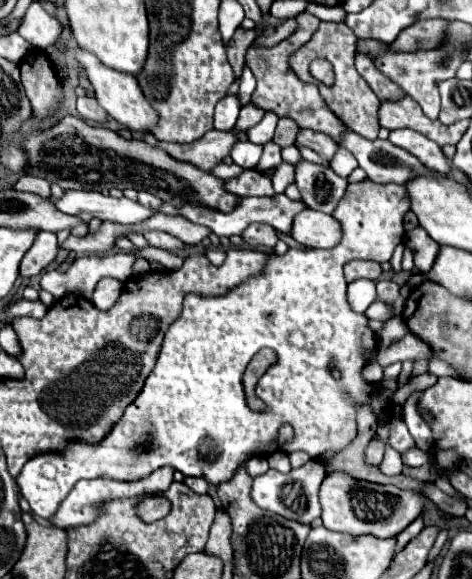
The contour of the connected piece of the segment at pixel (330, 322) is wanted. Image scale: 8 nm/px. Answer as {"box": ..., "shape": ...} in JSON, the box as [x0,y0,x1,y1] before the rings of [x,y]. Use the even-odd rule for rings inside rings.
{"box":[17,178,411,520],"shape":[[[365,178],[365,180],[357,182],[357,184],[349,184],[345,196],[341,198],[341,202],[337,204],[337,208],[335,208],[335,212],[333,212],[333,216],[335,216],[335,218],[341,222],[341,226],[343,226],[343,238],[341,238],[341,242],[339,242],[335,248],[331,248],[331,250],[295,250],[295,248],[291,248],[291,250],[289,250],[287,254],[283,254],[283,256],[271,254],[271,256],[269,256],[269,262],[267,262],[267,266],[265,266],[265,270],[269,270],[269,272],[267,272],[265,276],[255,276],[255,278],[251,278],[251,282],[233,288],[233,290],[231,290],[229,294],[225,294],[225,296],[201,298],[201,296],[197,296],[197,294],[187,294],[187,296],[185,296],[185,302],[183,302],[183,312],[181,312],[181,316],[169,326],[169,330],[167,330],[167,334],[165,334],[165,340],[163,340],[163,346],[161,346],[161,352],[159,352],[159,360],[157,360],[157,364],[155,364],[155,370],[147,376],[143,390],[141,390],[141,392],[137,394],[137,398],[125,408],[121,420],[113,426],[113,430],[109,430],[107,436],[105,436],[103,440],[99,440],[97,444],[91,444],[91,442],[85,442],[85,440],[69,440],[63,450],[37,452],[37,454],[33,454],[31,460],[25,464],[25,468],[21,470],[21,474],[19,474],[19,478],[17,478],[17,486],[19,486],[21,494],[23,494],[23,498],[29,502],[33,514],[37,514],[37,516],[41,516],[41,518],[45,518],[45,520],[51,520],[51,518],[55,516],[59,504],[67,498],[67,494],[73,490],[73,486],[75,486],[79,480],[83,480],[83,478],[113,478],[113,480],[121,480],[121,482],[131,482],[131,480],[147,478],[151,472],[155,472],[155,470],[159,470],[159,468],[163,468],[163,466],[171,466],[171,468],[179,470],[179,472],[185,474],[185,476],[203,476],[209,484],[219,484],[219,482],[223,482],[223,480],[229,480],[229,478],[233,476],[233,470],[237,470],[237,466],[239,466],[241,462],[245,462],[245,458],[249,458],[257,448],[263,446],[265,450],[275,452],[277,446],[275,446],[273,442],[275,442],[275,438],[277,438],[279,426],[285,424],[285,422],[293,424],[293,428],[295,428],[295,440],[293,440],[291,444],[283,444],[283,446],[281,446],[283,452],[291,454],[291,452],[295,452],[295,450],[303,450],[303,452],[307,452],[309,456],[313,456],[313,460],[315,460],[317,456],[321,456],[323,452],[327,452],[327,450],[339,452],[339,450],[343,450],[343,448],[357,436],[355,404],[359,404],[359,402],[371,404],[371,408],[375,410],[377,418],[379,418],[379,420],[387,420],[389,414],[391,414],[391,406],[389,406],[389,410],[387,410],[387,404],[377,400],[375,388],[373,388],[369,382],[365,382],[365,380],[361,378],[361,368],[365,366],[363,352],[365,352],[365,350],[373,350],[373,348],[377,346],[377,340],[373,342],[373,330],[367,326],[367,318],[365,318],[363,314],[355,314],[355,312],[351,310],[351,306],[347,304],[347,296],[345,296],[345,278],[343,278],[343,264],[349,262],[349,260],[355,260],[355,258],[365,258],[365,260],[375,260],[375,262],[389,262],[389,258],[391,258],[395,246],[403,242],[403,236],[405,236],[403,216],[409,212],[409,206],[411,206],[411,202],[409,202],[409,194],[407,194],[405,186],[399,186],[399,184],[375,184],[375,182],[369,180],[369,178]],[[261,348],[271,348],[271,350],[275,350],[277,362],[267,368],[267,372],[259,378],[259,382],[257,382],[257,386],[255,386],[257,398],[265,404],[265,410],[255,412],[255,410],[249,408],[249,402],[247,402],[247,394],[245,394],[245,386],[243,386],[243,372],[245,372],[247,364],[251,362],[251,358],[253,358]],[[331,368],[341,370],[341,378],[339,378],[339,380],[335,380],[335,378],[331,376]]]}

